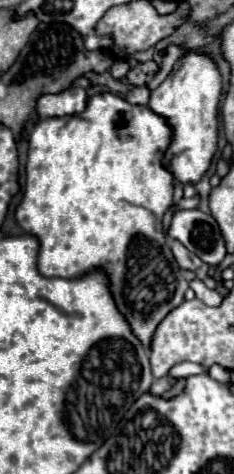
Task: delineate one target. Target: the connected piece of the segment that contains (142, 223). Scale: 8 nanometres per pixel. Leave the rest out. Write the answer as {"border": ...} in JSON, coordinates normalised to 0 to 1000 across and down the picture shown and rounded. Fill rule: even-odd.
{"border":[[[427,198],[427,203],[385,203],[376,207],[376,224],[359,236],[316,241],[316,245],[274,245],[274,249],[179,249],[137,283],[128,283],[128,300],[120,300],[120,342],[111,342],[111,397],[103,397],[103,414],[68,439],[68,464],[94,477],[94,485],[111,494],[137,494],[162,502],[171,511],[171,536],[162,536],[162,570],[179,582],[197,586],[342,586],[393,570],[436,570],[462,582],[462,599],[470,599],[470,616],[479,629],[496,637],[504,658],[538,671],[538,679],[556,684],[573,709],[590,709],[590,717],[641,734],[641,717],[658,713],[658,700],[675,692],[675,684],[744,654],[761,650],[761,641],[786,637],[786,616],[812,608],[786,574],[761,565],[761,553],[744,549],[744,536],[726,532],[718,515],[709,515],[709,494],[692,485],[692,456],[709,451],[709,443],[735,435],[735,367],[718,359],[692,354],[692,329],[701,316],[726,304],[726,270],[701,257],[701,249],[684,249],[675,241],[658,241],[632,224],[573,224],[547,219],[530,207],[487,203],[487,198]]]}

